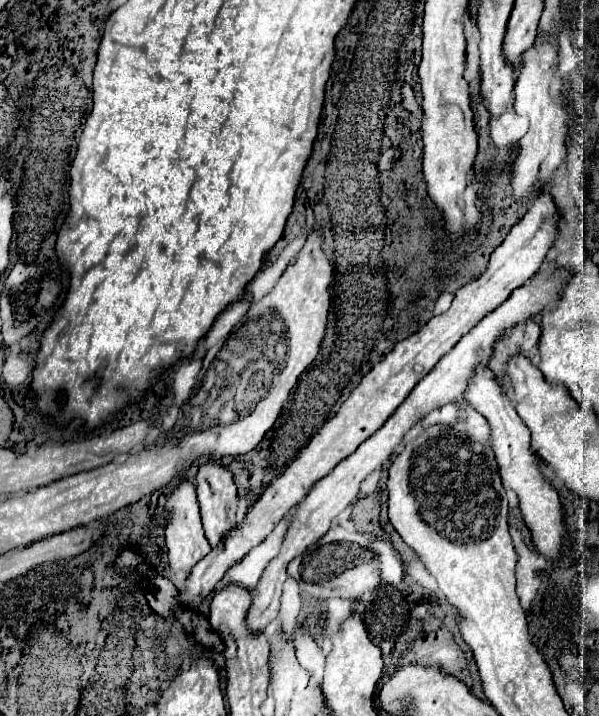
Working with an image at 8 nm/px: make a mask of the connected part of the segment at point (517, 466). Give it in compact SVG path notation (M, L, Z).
M478 364L468 380L466 390L464 390L464 400L468 402L468 406L476 408L488 420L490 440L492 440L496 460L500 464L500 474L502 474L504 486L512 488L518 494L520 512L524 516L524 522L532 530L532 540L534 540L536 548L548 560L554 560L554 556L558 554L562 530L564 530L560 500L558 500L556 490L550 484L544 484L542 472L538 470L536 456L530 450L530 432L526 430L526 424L522 422L522 418L518 418L512 398L508 396L506 388L496 380L494 372L490 368Z

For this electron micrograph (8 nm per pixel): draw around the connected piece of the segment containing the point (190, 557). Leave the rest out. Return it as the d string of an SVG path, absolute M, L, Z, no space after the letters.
M182 480L176 490L166 498L164 504L168 512L168 526L166 526L166 546L168 546L168 556L170 556L170 566L174 572L184 572L186 576L190 574L192 566L200 562L212 548L204 536L202 520L200 520L200 508L196 500L196 486L188 480Z

